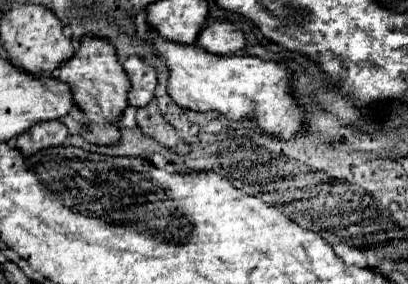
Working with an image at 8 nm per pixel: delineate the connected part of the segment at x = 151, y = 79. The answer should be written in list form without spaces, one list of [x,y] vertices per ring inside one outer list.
[[[129,56],[123,62],[123,68],[131,80],[131,90],[129,90],[129,104],[135,108],[147,106],[153,100],[153,90],[157,86],[157,76],[151,66],[147,66],[143,60],[137,56]]]

